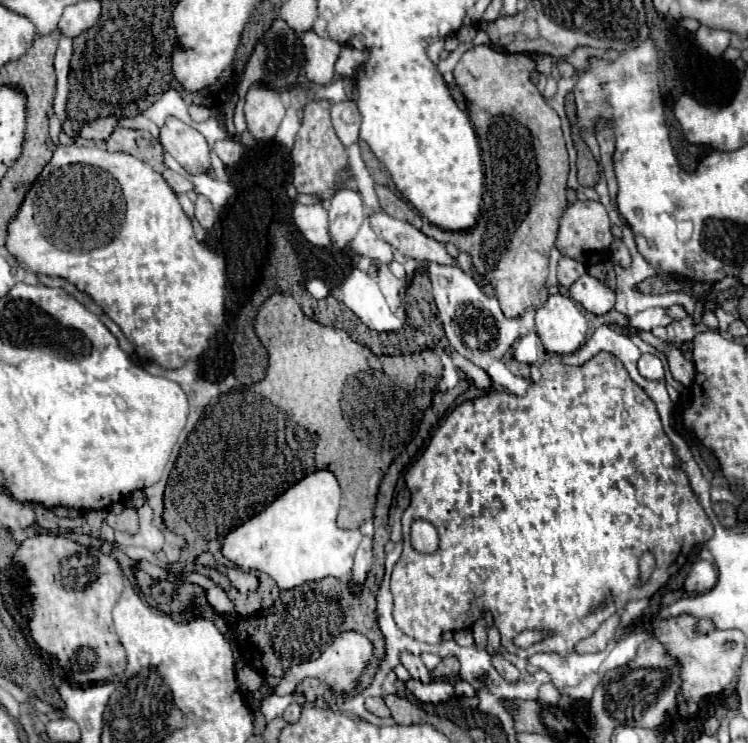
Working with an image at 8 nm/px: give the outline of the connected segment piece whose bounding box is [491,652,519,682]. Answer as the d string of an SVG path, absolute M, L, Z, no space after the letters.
M501 652L491 654L491 660L493 660L495 670L497 670L507 682L517 682L517 678L519 678L519 670L517 670L517 666L515 666L513 662L509 662Z

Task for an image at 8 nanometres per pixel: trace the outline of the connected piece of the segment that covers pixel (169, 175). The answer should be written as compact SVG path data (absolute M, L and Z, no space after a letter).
M165 170L165 172L163 172L163 178L167 180L167 184L169 184L177 194L181 194L181 192L191 192L191 188L193 188L187 178L183 178L181 174L177 174L177 172L173 172L173 170Z

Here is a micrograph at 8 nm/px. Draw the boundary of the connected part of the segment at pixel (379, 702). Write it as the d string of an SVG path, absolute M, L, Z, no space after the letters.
M367 698L365 700L365 708L375 714L375 716L381 716L381 718L387 718L389 716L389 708L385 706L383 698Z

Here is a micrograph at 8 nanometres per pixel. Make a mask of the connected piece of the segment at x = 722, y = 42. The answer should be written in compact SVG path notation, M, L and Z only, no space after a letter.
M699 26L699 30L695 32L695 38L699 42L699 46L711 54L711 56L721 56L725 52L725 48L729 46L731 40L731 32L725 30L717 30L717 28L709 28L709 26Z

